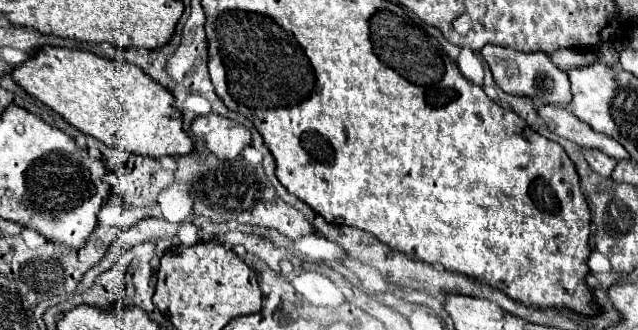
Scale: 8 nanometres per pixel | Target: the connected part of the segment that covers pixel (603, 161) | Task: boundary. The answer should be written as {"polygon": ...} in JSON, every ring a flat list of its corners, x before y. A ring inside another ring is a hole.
{"polygon":[[584,150,584,156,586,156,586,162,590,164,590,168,598,174,602,174,604,178,612,174,614,166,616,166,616,160,598,152,598,150]]}

